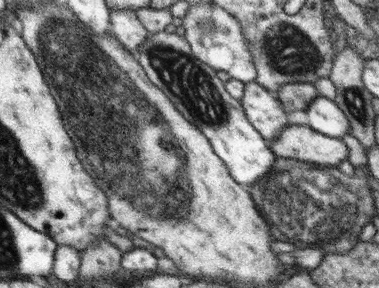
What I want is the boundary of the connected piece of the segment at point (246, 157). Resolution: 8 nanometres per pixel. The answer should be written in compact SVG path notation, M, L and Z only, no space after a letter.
M162 30L151 33L136 49L135 55L142 57L142 65L146 65L146 73L154 77L154 85L158 85L164 93L168 93L176 103L178 111L190 117L190 123L198 127L202 134L212 143L214 153L226 163L229 174L237 182L246 185L258 183L258 179L268 173L274 165L274 153L268 149L266 141L260 137L253 123L246 118L245 110L242 108L240 98L232 97L224 89L224 93L218 93L214 85L210 85L209 75L214 83L222 83L216 77L216 70L212 69L196 55L186 53L182 55L182 45L188 45L186 36L168 33Z

